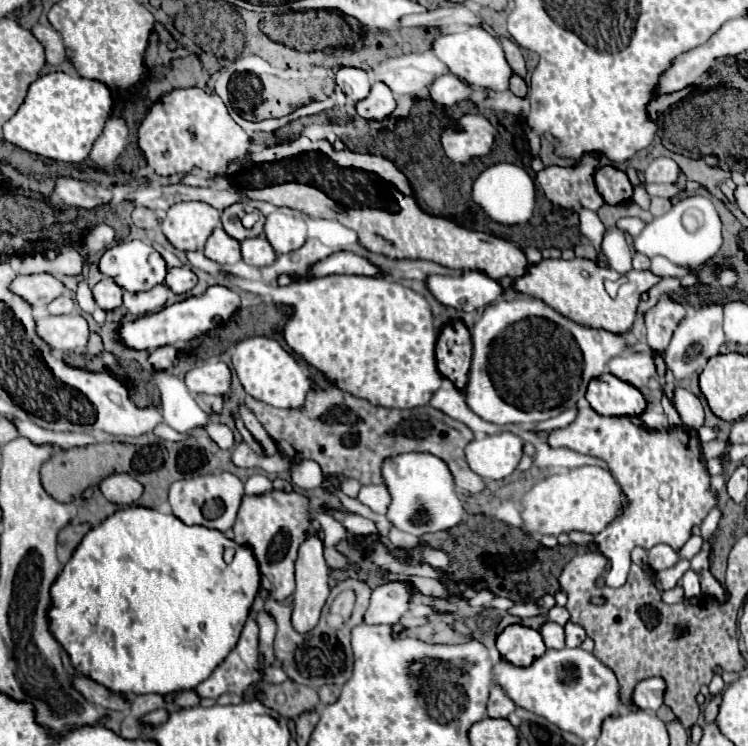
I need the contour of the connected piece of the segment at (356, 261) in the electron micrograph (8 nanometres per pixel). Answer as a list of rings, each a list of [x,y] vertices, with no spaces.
[[[338,251],[310,267],[310,273],[316,277],[334,275],[334,273],[348,273],[348,275],[380,275],[380,269],[368,263],[366,259],[350,253],[350,251]]]

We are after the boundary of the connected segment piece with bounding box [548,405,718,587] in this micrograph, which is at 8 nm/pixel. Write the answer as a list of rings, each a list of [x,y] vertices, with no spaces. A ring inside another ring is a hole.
[[[590,405],[580,407],[580,413],[574,423],[564,429],[556,429],[548,437],[550,445],[566,445],[578,453],[598,457],[606,461],[610,471],[614,473],[616,481],[620,483],[622,491],[628,497],[628,507],[624,509],[622,517],[614,519],[602,533],[594,537],[598,549],[610,559],[610,571],[606,573],[606,585],[622,587],[626,583],[631,567],[631,551],[640,545],[650,549],[658,543],[666,543],[672,549],[680,549],[692,535],[692,527],[700,525],[708,511],[718,505],[718,495],[710,487],[710,473],[706,469],[706,461],[700,451],[700,439],[694,429],[684,427],[670,427],[670,429],[646,429],[628,421],[628,417],[604,417],[596,413]]]

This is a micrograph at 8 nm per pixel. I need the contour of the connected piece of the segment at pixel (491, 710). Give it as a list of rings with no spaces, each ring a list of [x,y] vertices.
[[[496,683],[490,691],[488,701],[488,717],[508,717],[516,709],[514,701],[506,695],[506,691]]]

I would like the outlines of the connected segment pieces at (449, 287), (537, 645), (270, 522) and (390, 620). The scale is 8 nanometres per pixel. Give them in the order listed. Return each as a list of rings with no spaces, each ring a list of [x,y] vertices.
[[[466,271],[456,277],[428,275],[424,283],[436,297],[436,301],[440,301],[446,307],[454,307],[458,311],[482,309],[494,299],[498,299],[502,293],[498,281],[478,271]]]
[[[518,623],[508,625],[496,637],[496,649],[500,651],[504,661],[518,667],[530,665],[530,661],[542,657],[542,653],[546,651],[540,633],[536,629],[530,629]]]
[[[272,489],[264,495],[244,497],[238,519],[232,527],[234,541],[242,545],[250,545],[262,573],[262,587],[272,593],[276,601],[286,601],[294,593],[294,561],[298,555],[298,547],[306,539],[306,531],[310,533],[312,507],[306,495],[296,491],[278,491]]]
[[[388,581],[372,591],[364,621],[370,625],[394,625],[408,611],[414,591],[412,581]]]

